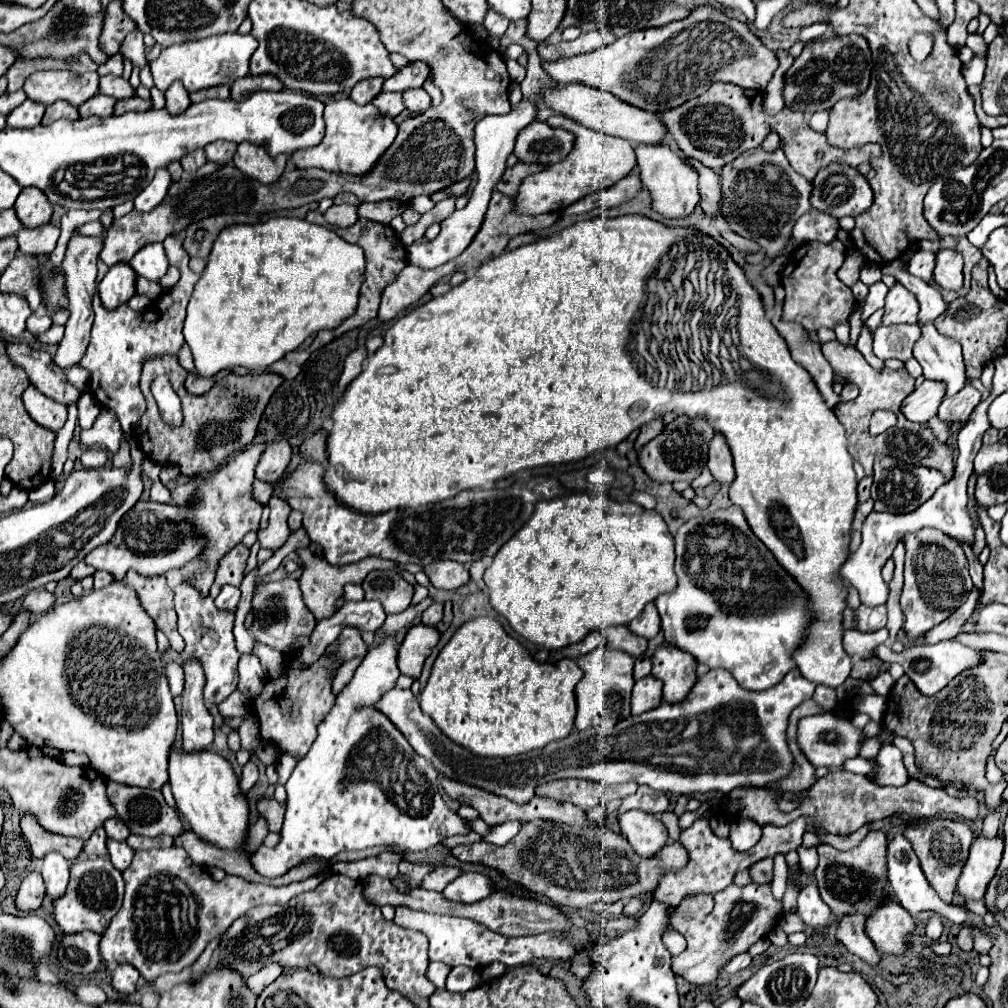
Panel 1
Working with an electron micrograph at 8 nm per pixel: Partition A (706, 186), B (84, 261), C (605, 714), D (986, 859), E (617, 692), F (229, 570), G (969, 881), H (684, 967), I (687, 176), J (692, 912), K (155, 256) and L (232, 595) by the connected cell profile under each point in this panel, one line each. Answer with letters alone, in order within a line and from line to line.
A
B
C E
D G
F
H J
I
K
L

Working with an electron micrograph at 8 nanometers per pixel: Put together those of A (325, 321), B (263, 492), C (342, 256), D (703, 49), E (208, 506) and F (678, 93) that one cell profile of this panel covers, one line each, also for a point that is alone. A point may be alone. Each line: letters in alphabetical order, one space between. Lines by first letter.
A C
B
D F
E

